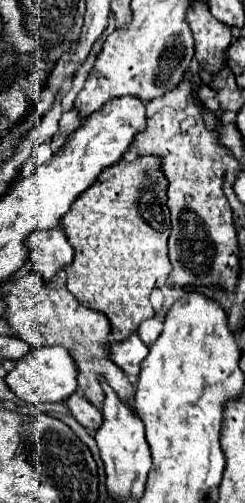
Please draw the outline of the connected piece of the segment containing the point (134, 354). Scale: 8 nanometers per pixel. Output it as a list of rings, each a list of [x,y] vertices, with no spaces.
[[[130,335],[130,339],[124,339],[122,343],[110,343],[106,347],[110,359],[126,373],[126,375],[138,375],[140,365],[144,357],[148,355],[148,347],[140,341],[138,335]]]

